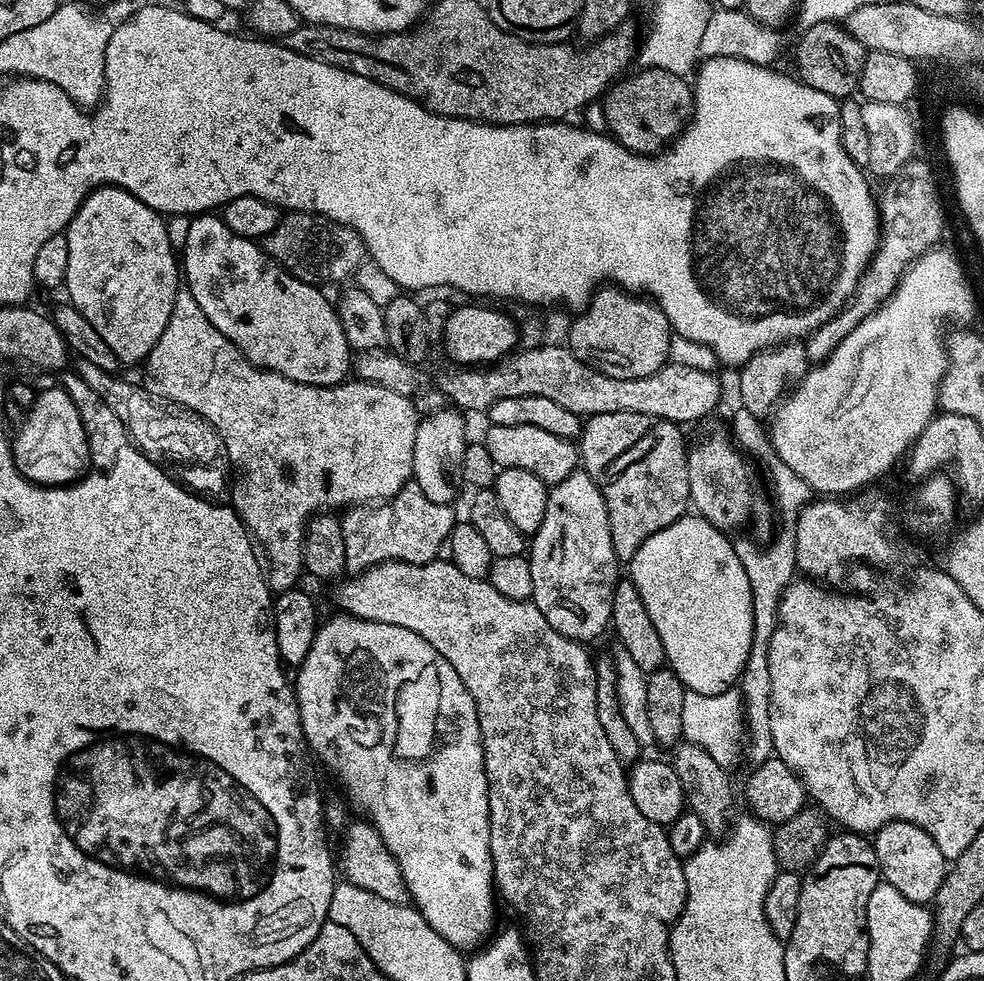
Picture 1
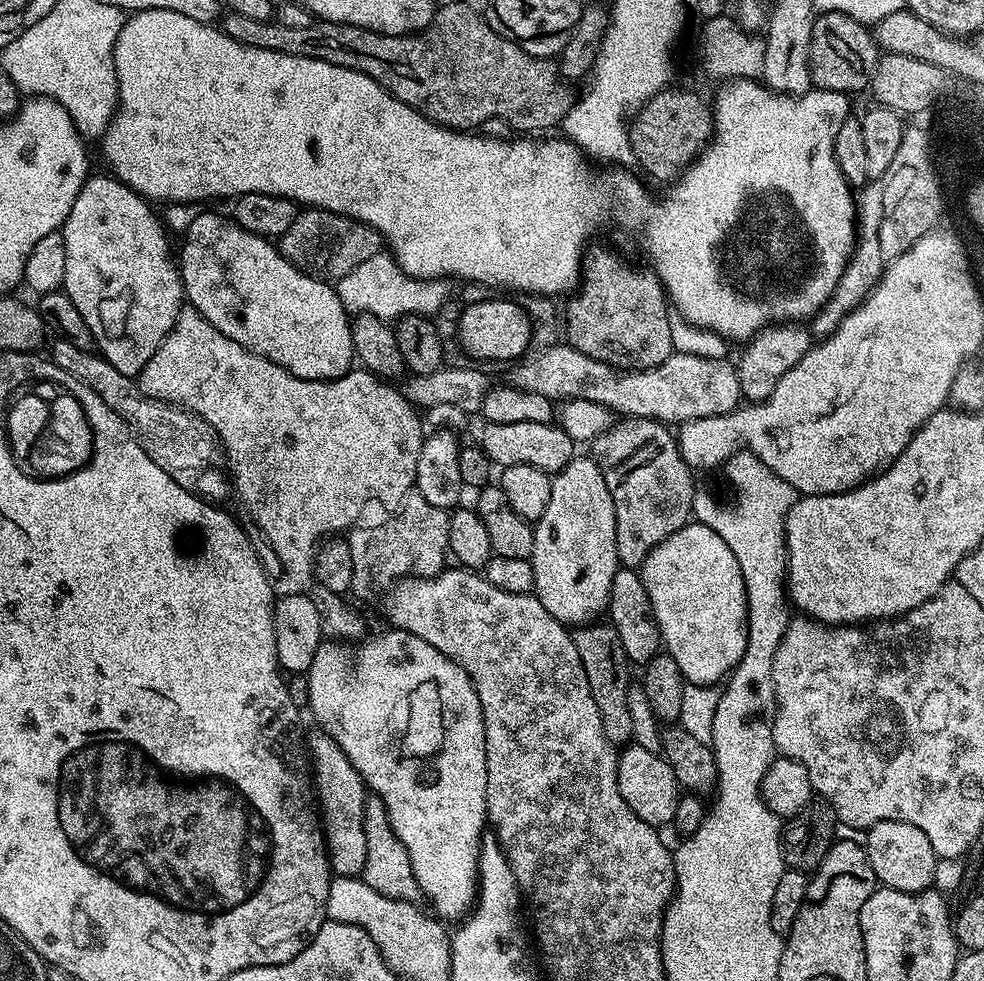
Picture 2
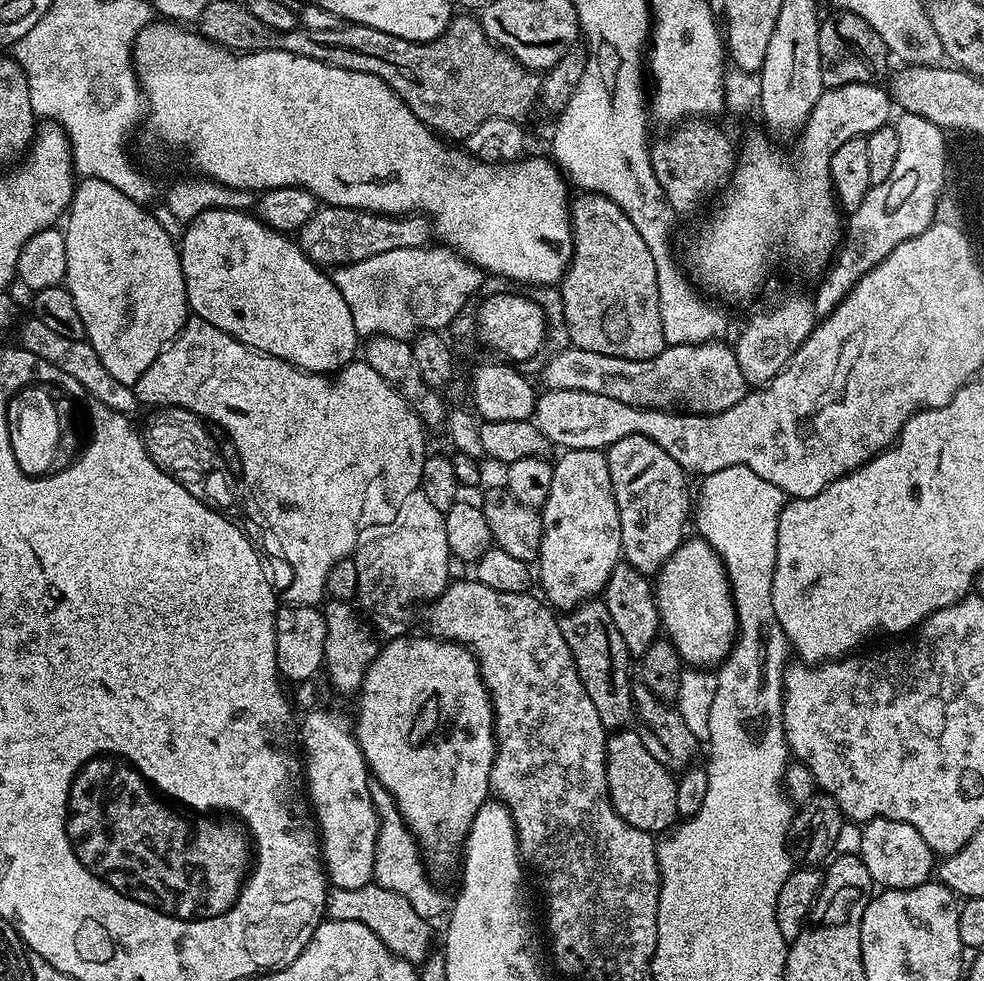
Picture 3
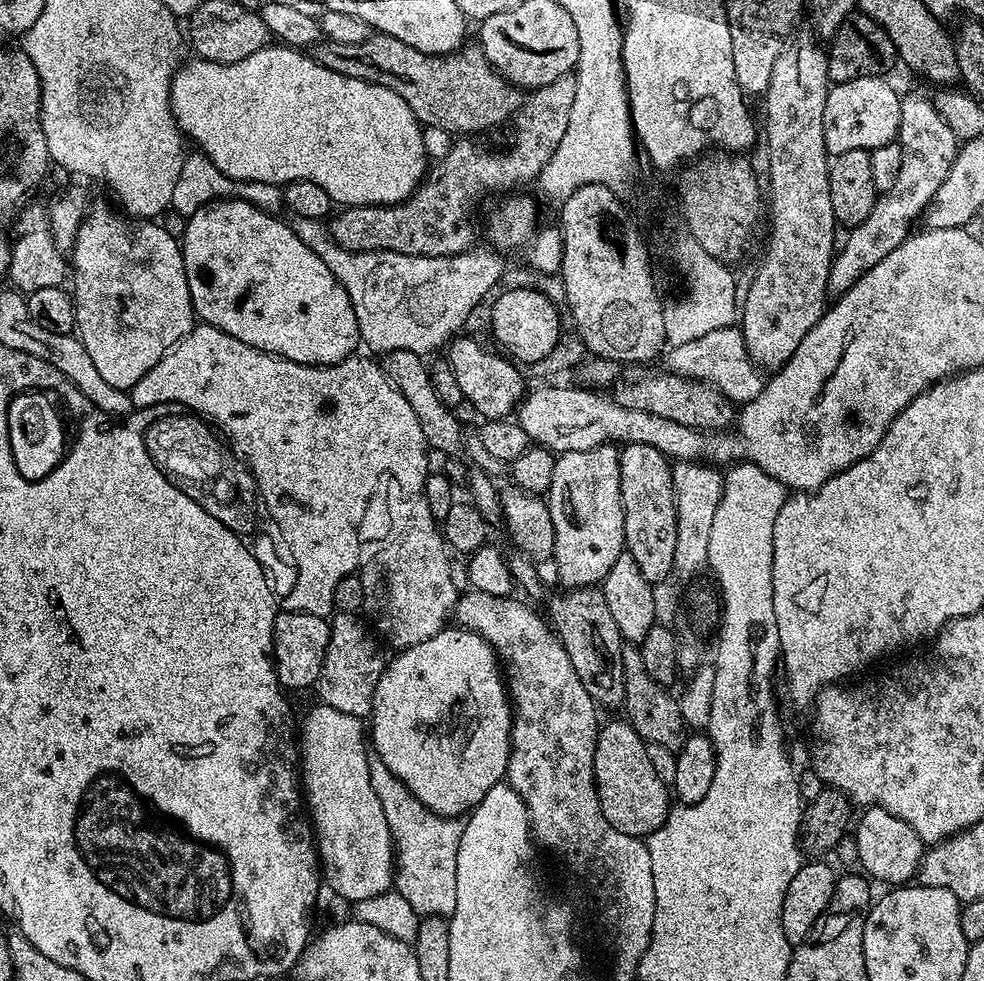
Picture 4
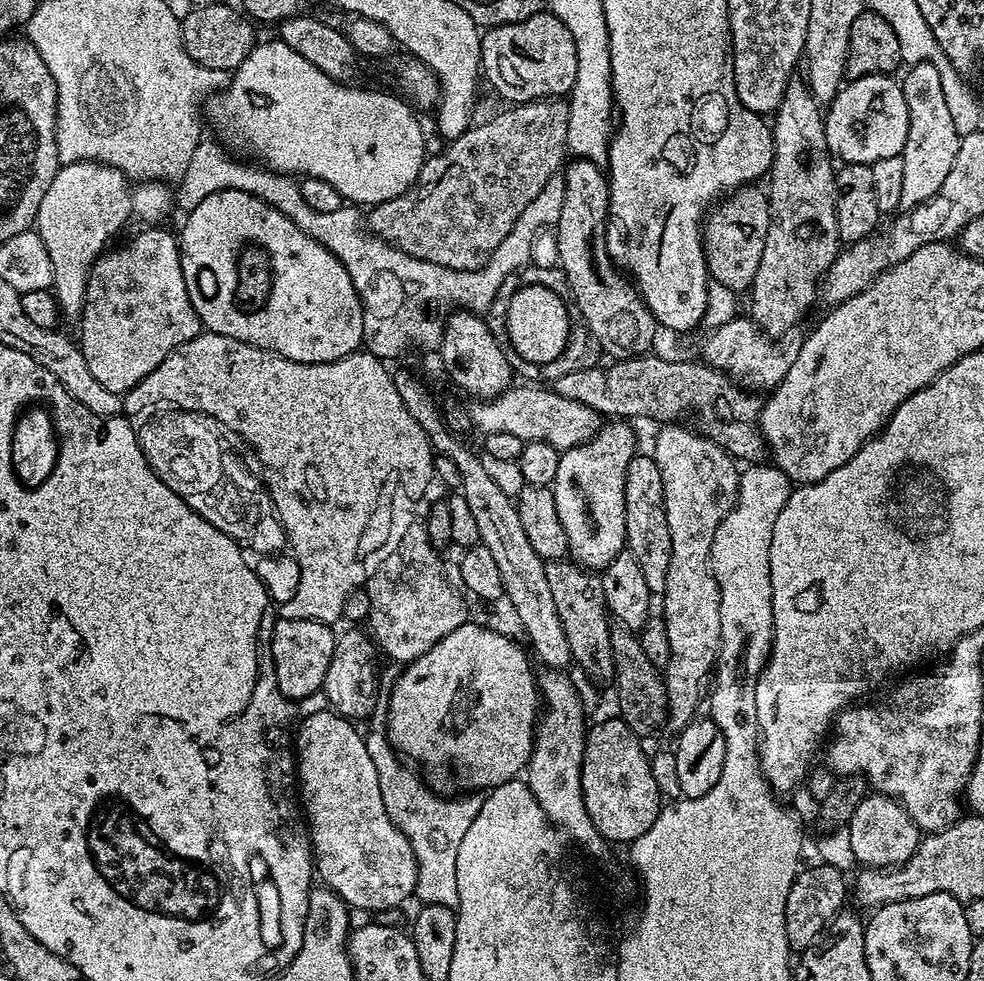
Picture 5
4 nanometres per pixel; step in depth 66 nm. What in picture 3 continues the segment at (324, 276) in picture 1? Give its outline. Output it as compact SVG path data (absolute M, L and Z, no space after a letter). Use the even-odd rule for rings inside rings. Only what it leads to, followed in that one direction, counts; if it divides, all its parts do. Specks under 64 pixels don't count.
M320 206L314 218L300 228L298 243L314 263L325 270L332 270L337 266L374 258L374 254L386 254L386 250L425 247L433 236L432 222L424 214L385 216L382 212L367 212L361 208Z

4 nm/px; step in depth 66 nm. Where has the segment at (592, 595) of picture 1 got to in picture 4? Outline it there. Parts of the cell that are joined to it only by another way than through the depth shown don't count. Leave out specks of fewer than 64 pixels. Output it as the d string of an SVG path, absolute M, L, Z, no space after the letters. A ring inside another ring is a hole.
M615 443L594 446L590 450L574 450L573 452L559 453L554 462L554 478L550 482L550 490L546 494L548 509L550 510L550 522L554 522L554 550L551 559L556 560L556 576L561 580L565 589L590 588L599 585L610 574L610 566L622 553L624 547L624 507L622 506L622 490L620 489L620 448Z

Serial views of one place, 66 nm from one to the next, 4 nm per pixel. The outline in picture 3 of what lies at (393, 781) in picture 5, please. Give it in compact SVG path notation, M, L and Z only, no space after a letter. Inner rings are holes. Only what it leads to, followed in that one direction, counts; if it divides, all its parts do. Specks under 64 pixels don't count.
M375 778L369 779L368 785L370 802L374 802L374 810L378 814L378 842L372 879L378 886L394 890L394 894L402 894L402 898L406 898L406 902L410 902L410 906L414 906L414 911L422 914L424 920L436 922L440 915L443 917L449 911L450 896L428 877L429 869L426 867L422 849L408 829L408 823L402 818L396 799L392 797L390 790L386 790L386 786L382 786L382 782L378 782Z

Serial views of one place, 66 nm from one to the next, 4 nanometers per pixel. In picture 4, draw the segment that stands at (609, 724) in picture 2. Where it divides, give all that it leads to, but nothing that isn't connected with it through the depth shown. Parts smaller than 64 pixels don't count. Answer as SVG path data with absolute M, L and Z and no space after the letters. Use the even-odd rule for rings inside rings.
M603 587L560 590L549 602L548 612L552 630L562 642L566 654L570 654L574 674L578 674L582 686L586 686L586 694L590 694L601 709L619 709L626 694L626 682L622 682L622 650L626 641L620 637L614 617L610 615Z

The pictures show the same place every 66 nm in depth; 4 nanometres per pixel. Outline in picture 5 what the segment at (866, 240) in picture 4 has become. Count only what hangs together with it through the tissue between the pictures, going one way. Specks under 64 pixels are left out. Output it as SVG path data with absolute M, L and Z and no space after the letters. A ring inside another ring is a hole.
M918 62L907 69L904 80L899 81L902 94L908 107L908 129L906 130L906 146L904 157L904 178L902 178L902 198L900 208L907 210L917 204L925 204L931 196L946 182L946 174L950 174L950 166L954 166L954 158L960 149L961 136L954 130L954 118L950 118L950 109L946 106L946 98L942 94L942 74L930 62Z

